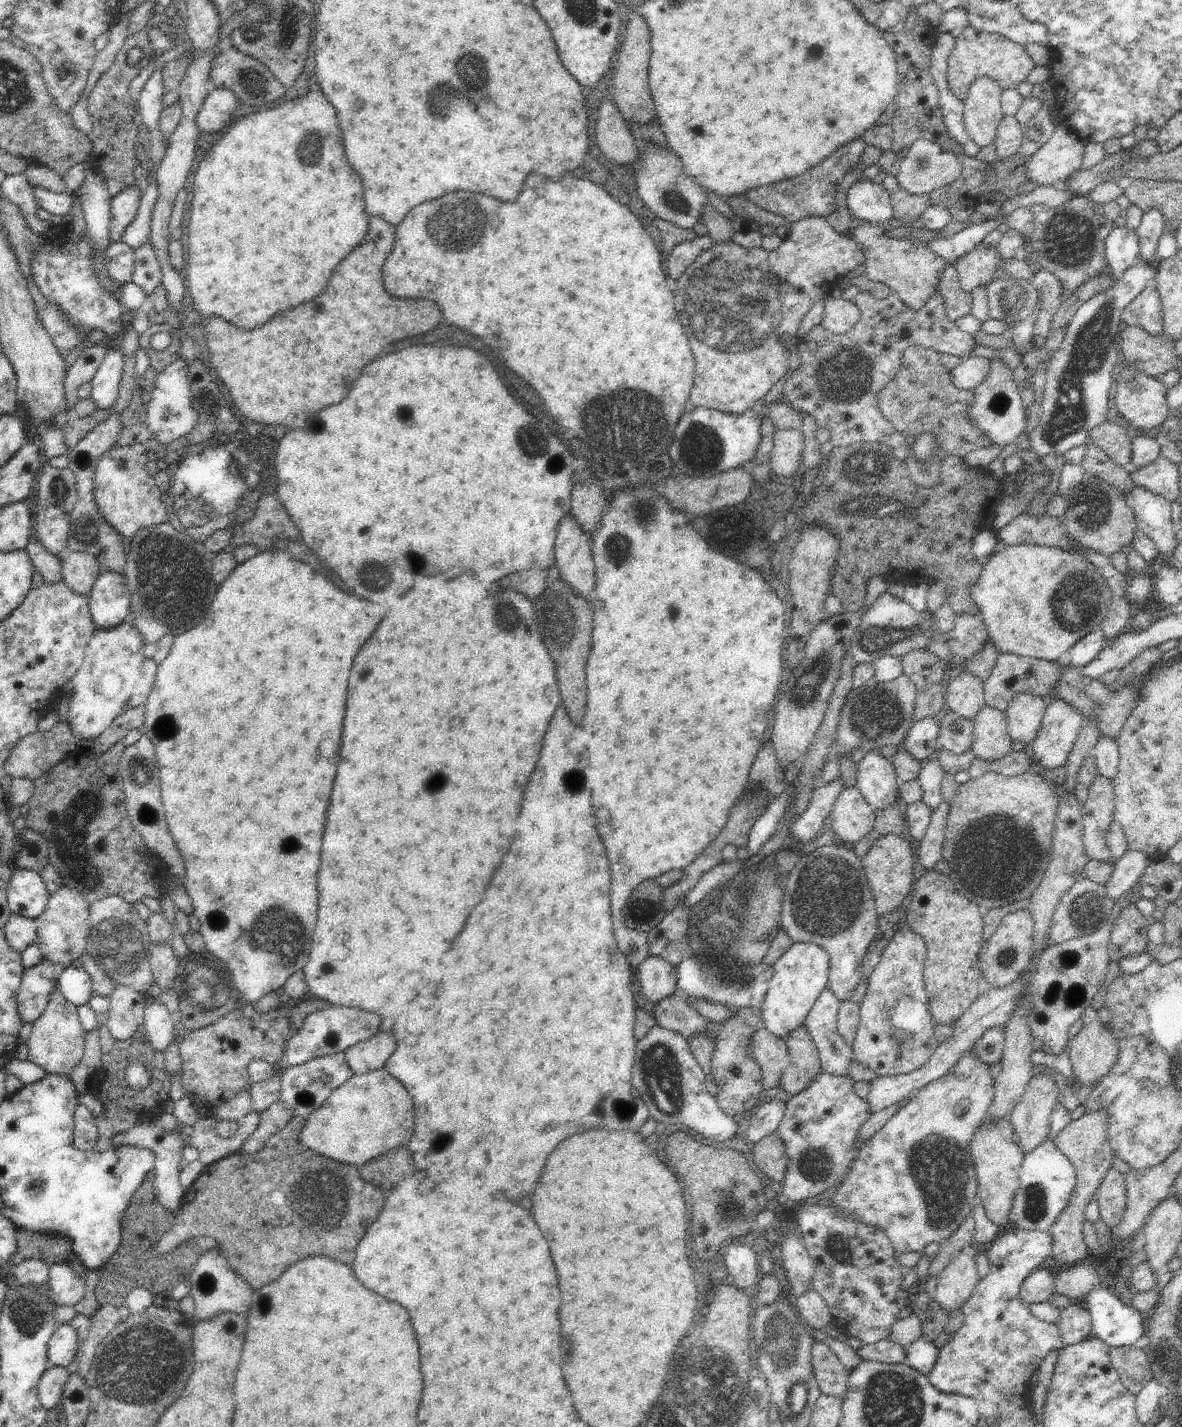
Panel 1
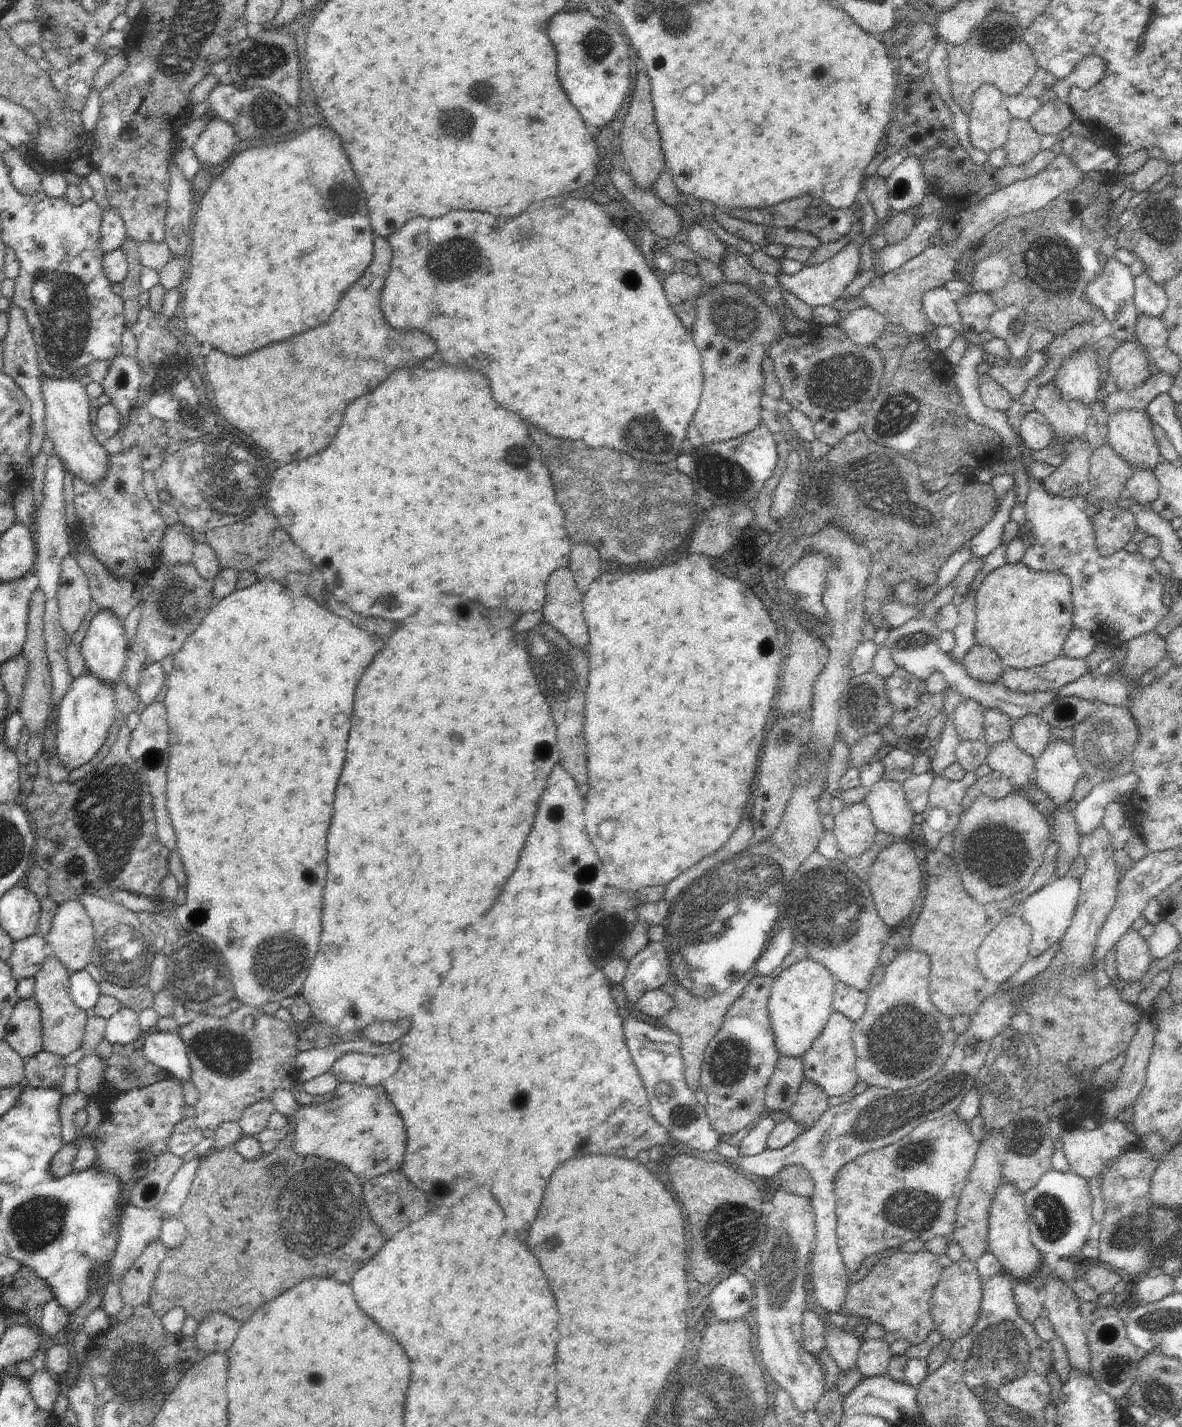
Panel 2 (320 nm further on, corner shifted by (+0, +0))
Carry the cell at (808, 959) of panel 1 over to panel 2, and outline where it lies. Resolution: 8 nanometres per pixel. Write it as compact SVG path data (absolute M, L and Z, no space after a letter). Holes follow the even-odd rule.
M811 957L797 962L775 977L768 1003L775 1045L780 1057L803 1057L827 1025L833 1010L836 978Z

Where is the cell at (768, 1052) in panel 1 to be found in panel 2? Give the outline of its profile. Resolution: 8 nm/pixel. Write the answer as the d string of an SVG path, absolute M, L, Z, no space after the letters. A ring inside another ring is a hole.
M779 1057L765 1088L766 1110L788 1112L796 1102L803 1074L803 1057Z

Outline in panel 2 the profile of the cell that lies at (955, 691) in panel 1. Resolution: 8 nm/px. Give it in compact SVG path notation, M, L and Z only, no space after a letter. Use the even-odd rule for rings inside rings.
M966 698L958 704L954 714L955 732L963 740L981 740L984 738L985 709L972 698Z

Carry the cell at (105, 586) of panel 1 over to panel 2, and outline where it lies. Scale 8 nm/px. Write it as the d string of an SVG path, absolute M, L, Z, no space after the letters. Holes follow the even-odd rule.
M109 609L99 610L91 615L91 623L86 631L83 641L80 643L81 654L87 667L85 672L92 673L92 676L99 678L104 684L116 686L123 678L125 664L127 661L127 644L130 642L126 638L126 631L119 618Z

